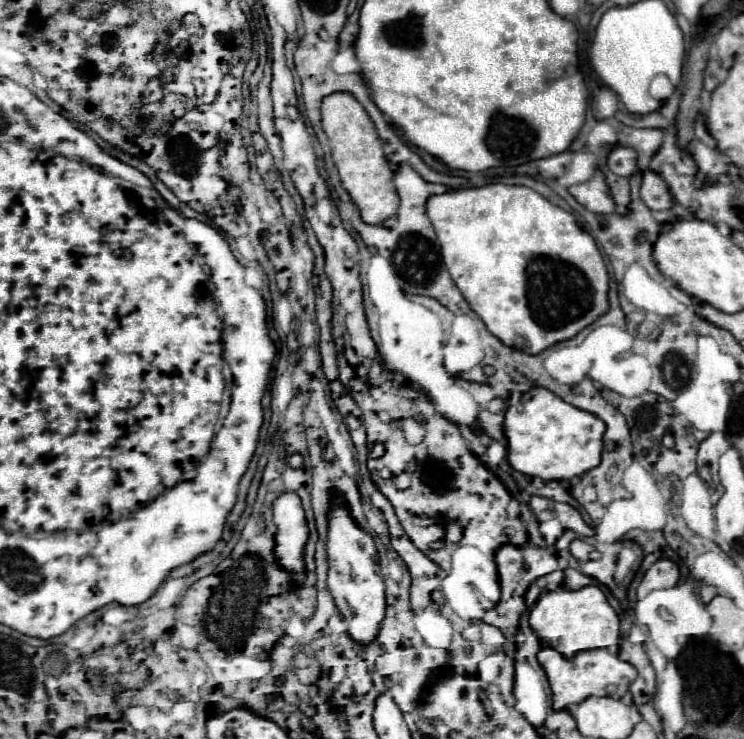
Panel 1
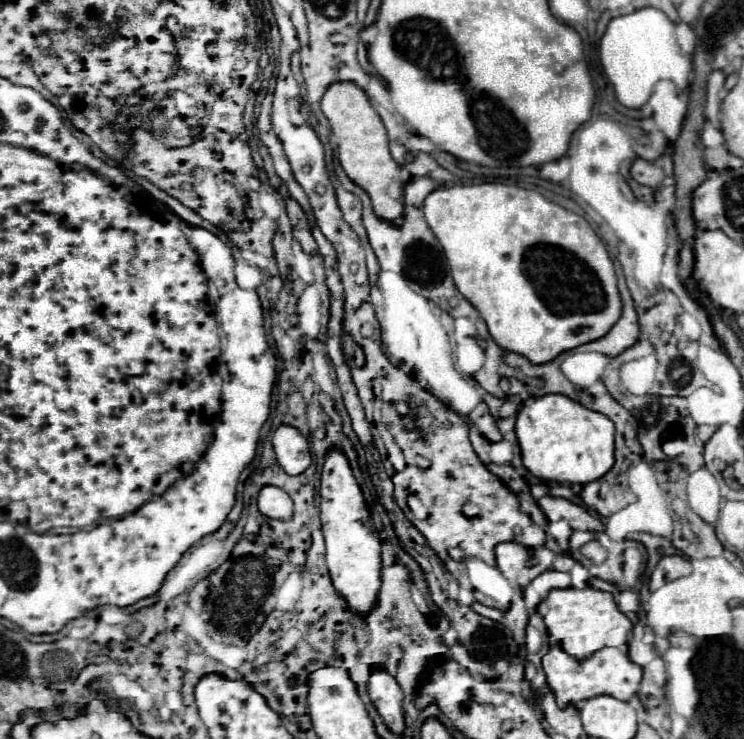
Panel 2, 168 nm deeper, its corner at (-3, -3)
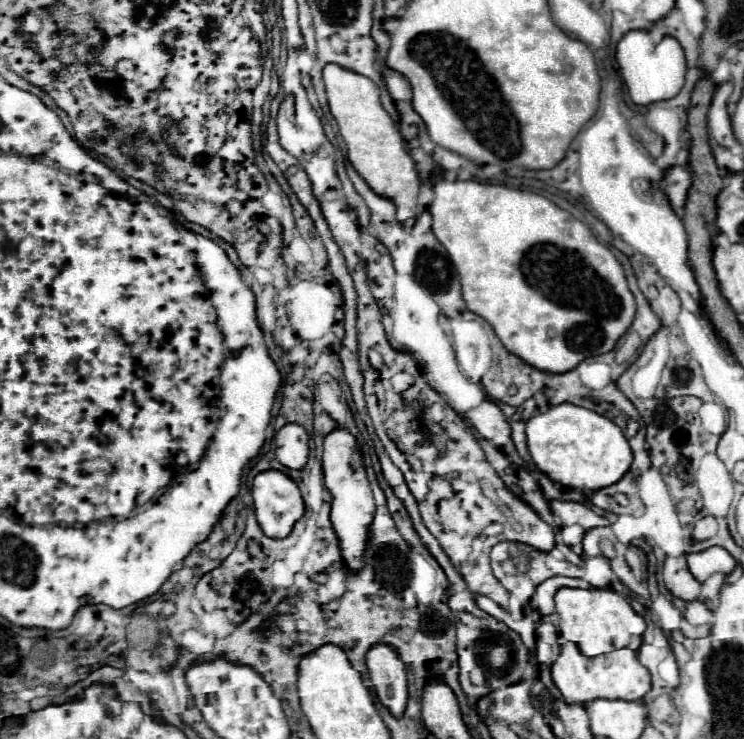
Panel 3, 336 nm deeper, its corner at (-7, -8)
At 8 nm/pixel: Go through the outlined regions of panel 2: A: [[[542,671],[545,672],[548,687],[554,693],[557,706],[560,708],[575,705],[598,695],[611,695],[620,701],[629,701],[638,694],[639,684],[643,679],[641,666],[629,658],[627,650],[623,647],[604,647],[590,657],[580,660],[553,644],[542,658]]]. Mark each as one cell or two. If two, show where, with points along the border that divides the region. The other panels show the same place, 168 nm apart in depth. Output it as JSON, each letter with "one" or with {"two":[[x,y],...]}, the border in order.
{"A":"one"}

